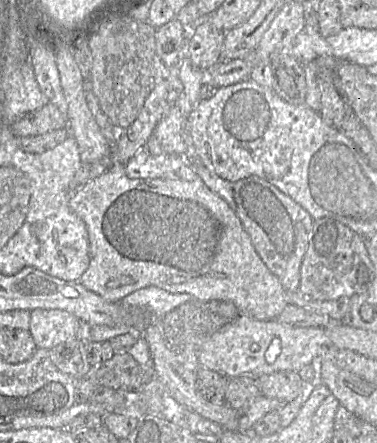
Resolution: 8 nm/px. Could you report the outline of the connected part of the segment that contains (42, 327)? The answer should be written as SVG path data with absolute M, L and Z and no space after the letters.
M35 309L30 312L31 333L36 348L51 348L78 337L80 319L58 309Z

